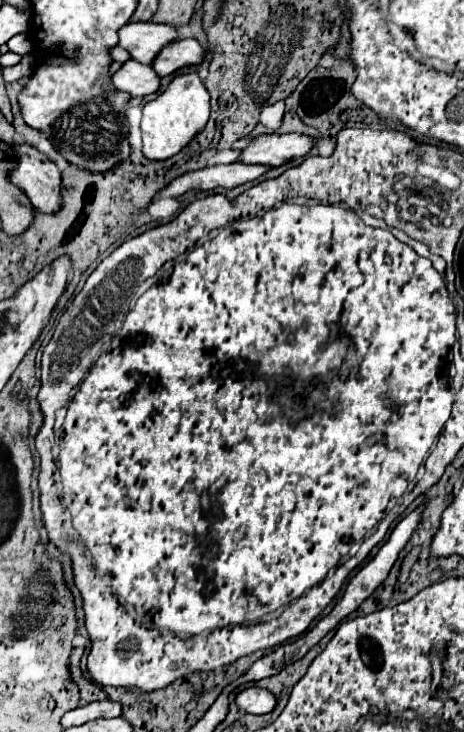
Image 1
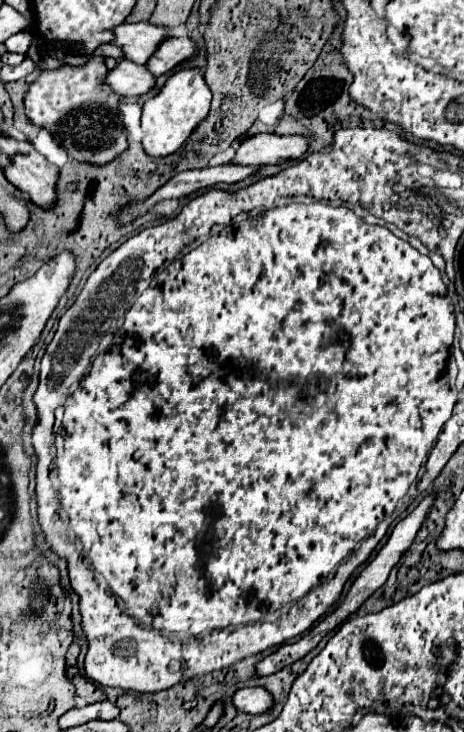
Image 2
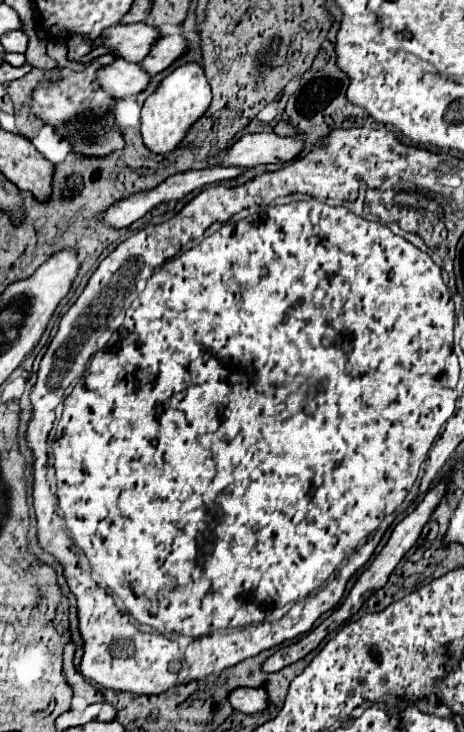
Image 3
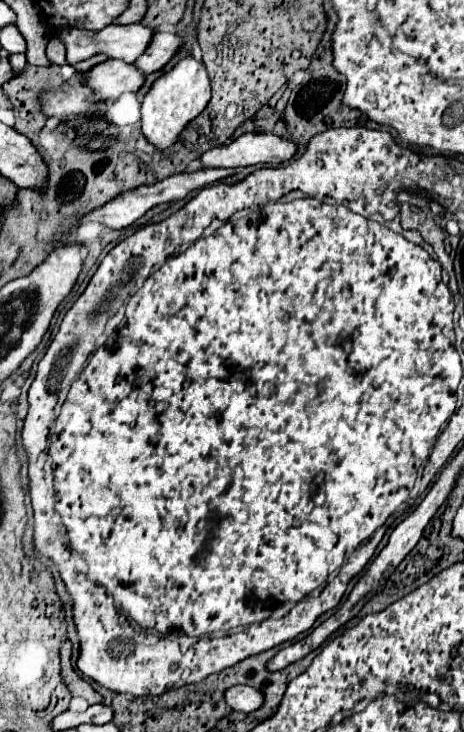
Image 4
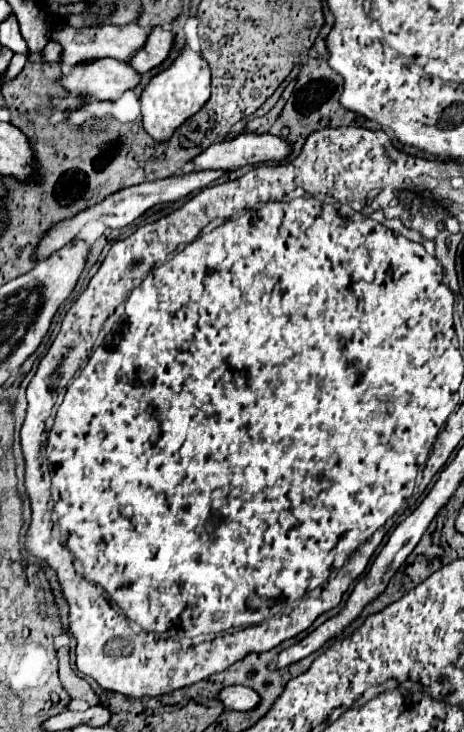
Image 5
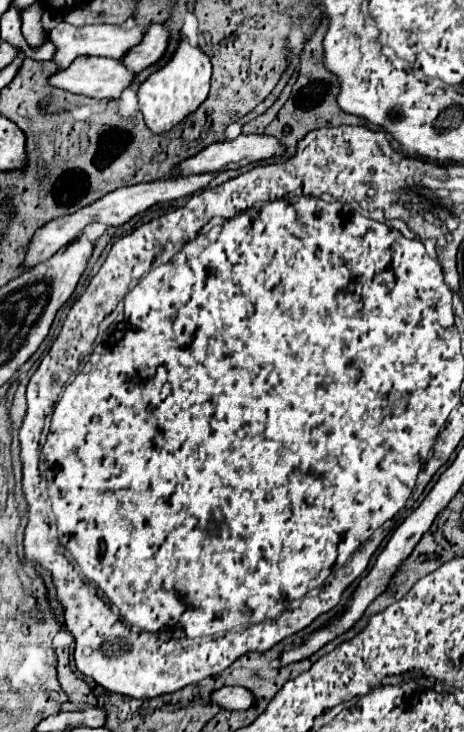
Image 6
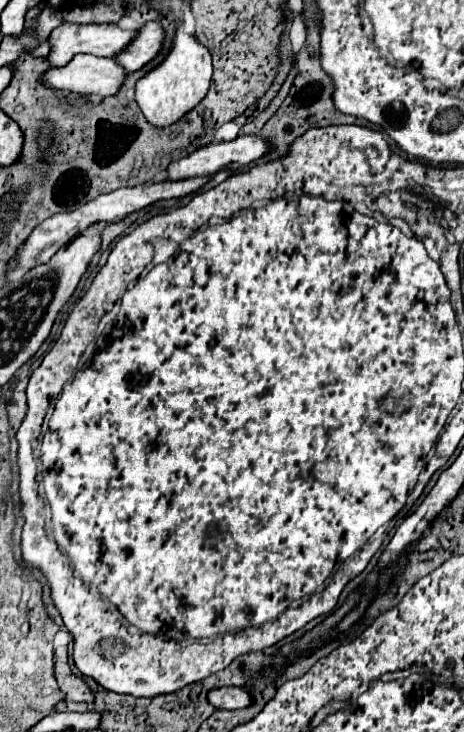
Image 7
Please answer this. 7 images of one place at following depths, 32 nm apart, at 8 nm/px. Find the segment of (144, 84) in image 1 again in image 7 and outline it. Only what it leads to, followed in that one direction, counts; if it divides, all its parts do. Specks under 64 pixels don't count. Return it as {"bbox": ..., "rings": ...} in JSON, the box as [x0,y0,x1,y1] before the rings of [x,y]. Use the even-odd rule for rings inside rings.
{"bbox":[44,54,128,98],"rings":[[[80,54],[74,56],[64,68],[48,70],[44,74],[44,82],[50,88],[108,98],[118,94],[126,76],[128,74],[114,58]]]}

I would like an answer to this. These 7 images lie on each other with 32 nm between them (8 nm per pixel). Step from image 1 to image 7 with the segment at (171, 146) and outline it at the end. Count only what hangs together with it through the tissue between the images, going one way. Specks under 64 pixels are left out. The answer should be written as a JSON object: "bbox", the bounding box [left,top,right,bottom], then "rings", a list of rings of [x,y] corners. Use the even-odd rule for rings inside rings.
{"bbox":[136,24,212,128],"rings":[[[182,24],[176,30],[174,46],[166,60],[148,72],[142,80],[136,84],[136,102],[146,116],[146,120],[154,128],[166,128],[180,120],[186,112],[196,108],[200,100],[204,100],[212,78],[212,58],[210,52],[192,36],[188,36],[182,28]]]}

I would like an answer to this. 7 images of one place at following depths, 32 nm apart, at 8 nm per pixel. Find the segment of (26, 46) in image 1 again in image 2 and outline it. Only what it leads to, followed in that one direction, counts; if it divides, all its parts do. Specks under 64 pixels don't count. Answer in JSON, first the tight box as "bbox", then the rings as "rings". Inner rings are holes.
{"bbox":[6,32,32,54],"rings":[[[18,32],[14,36],[10,36],[6,42],[8,52],[18,52],[18,54],[26,54],[30,44],[32,44],[32,34],[30,32]]]}

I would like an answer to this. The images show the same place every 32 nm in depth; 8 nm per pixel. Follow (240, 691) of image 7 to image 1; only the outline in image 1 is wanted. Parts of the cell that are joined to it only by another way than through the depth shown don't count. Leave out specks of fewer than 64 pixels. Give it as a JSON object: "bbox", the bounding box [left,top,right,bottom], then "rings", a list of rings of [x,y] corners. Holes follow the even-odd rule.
{"bbox":[236,686,276,714],"rings":[[[248,686],[236,696],[236,702],[240,710],[248,714],[268,714],[276,708],[276,698],[270,690],[258,688],[258,686]]]}

